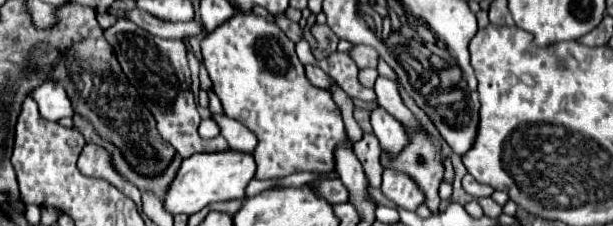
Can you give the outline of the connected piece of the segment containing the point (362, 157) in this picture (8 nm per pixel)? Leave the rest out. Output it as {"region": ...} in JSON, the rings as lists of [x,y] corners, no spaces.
{"region":[[[364,133],[360,141],[354,143],[354,155],[364,167],[364,173],[374,189],[380,189],[380,175],[384,167],[380,165],[380,143],[374,133]]]}

